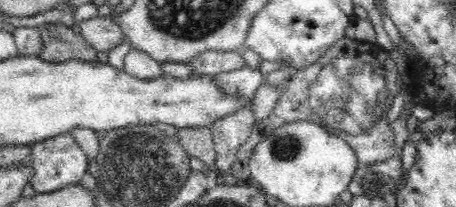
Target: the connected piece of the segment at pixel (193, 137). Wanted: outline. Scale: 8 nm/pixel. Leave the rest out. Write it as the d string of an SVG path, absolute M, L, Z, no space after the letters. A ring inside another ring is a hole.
M190 126L177 129L178 144L187 152L187 155L205 162L209 170L217 171L217 152L210 126Z

